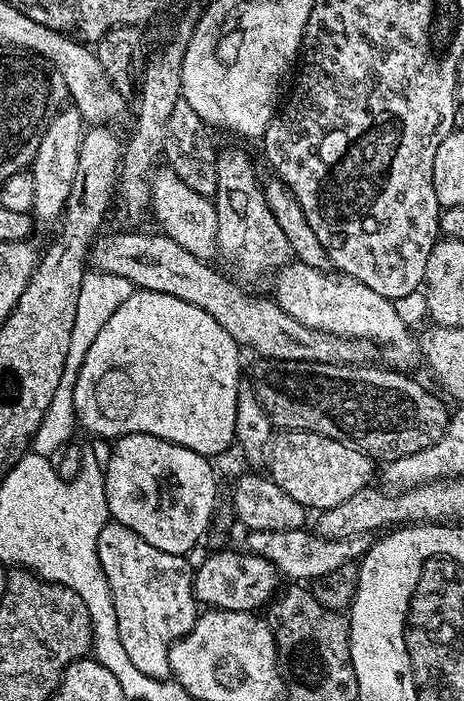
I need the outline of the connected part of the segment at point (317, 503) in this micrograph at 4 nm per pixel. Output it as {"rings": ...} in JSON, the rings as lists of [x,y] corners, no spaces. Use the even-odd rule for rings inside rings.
{"rings":[[[289,429],[273,437],[266,458],[269,477],[296,502],[308,510],[321,512],[346,502],[358,490],[373,483],[371,456],[358,450],[354,444],[338,442],[316,432]]]}

